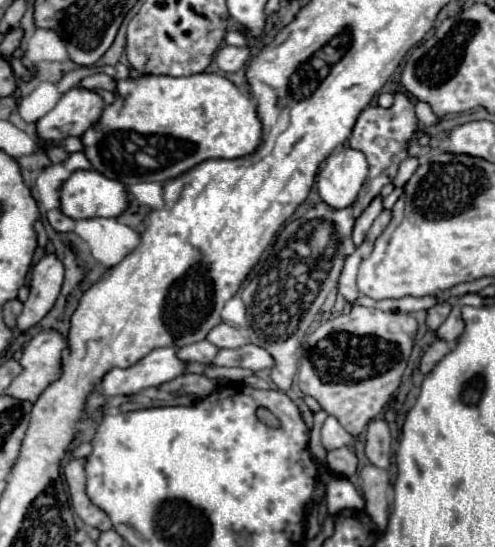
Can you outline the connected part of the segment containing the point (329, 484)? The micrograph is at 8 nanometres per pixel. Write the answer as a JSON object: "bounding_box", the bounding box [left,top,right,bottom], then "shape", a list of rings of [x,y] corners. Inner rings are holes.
{"bounding_box":[324,475,364,509],"shape":[[[326,475],[324,485],[328,509],[364,509],[364,497],[348,479],[334,479],[334,475]]]}

